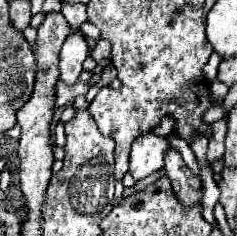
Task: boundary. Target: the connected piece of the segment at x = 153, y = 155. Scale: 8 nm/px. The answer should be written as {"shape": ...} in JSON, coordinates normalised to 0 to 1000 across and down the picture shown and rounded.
{"shape":[[[646,559],[578,576],[578,593],[561,593],[561,619],[553,619],[544,737],[570,763],[595,763],[595,754],[679,720],[696,627],[713,627],[713,602]]]}

